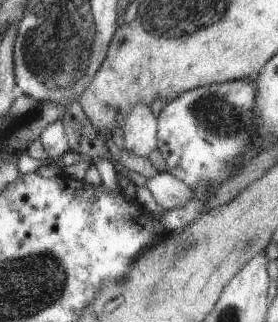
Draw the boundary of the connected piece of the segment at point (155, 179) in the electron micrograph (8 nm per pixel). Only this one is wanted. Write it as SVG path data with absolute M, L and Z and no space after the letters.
M157 173L147 180L145 186L152 193L156 203L164 209L183 206L192 195L192 188L171 173Z

